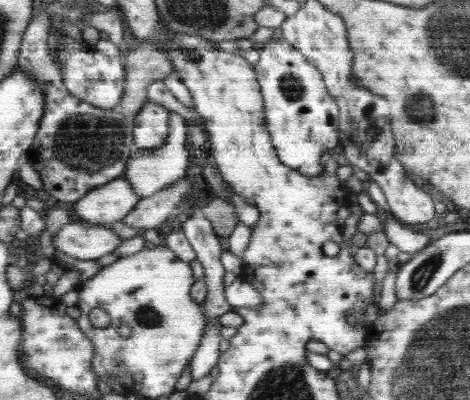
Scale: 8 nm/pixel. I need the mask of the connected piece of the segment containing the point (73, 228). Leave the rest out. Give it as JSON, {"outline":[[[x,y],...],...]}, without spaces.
{"outline":[[[78,220],[65,224],[52,237],[52,246],[57,252],[82,260],[104,257],[118,249],[121,242],[111,226]]]}

